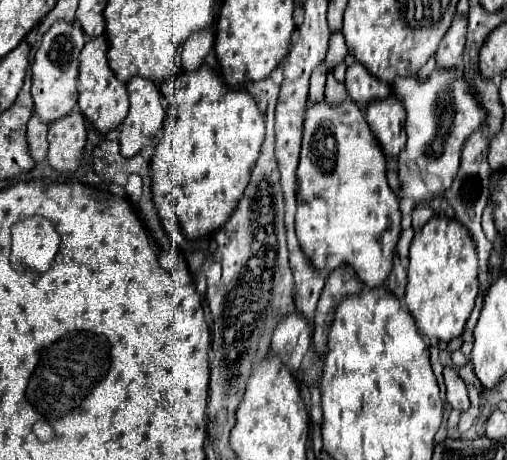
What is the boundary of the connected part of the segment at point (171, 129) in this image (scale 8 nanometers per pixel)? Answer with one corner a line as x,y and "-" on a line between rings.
202,65
198,71
178,75
174,81
174,99
168,113
170,123
166,127
166,135
158,141
150,161
152,201
158,215
162,217
164,199
170,199
186,237
196,241
208,233
218,231
230,219
232,211
242,199
264,141
264,115
258,111
256,101
248,91
228,91
222,77
206,65

